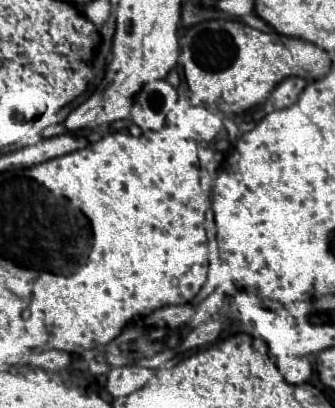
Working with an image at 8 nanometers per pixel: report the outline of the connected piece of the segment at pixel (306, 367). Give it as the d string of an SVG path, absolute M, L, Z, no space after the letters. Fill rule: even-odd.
M289 357L281 363L279 369L281 369L281 375L293 385L309 381L309 377L313 373L313 365L311 365L309 357Z

